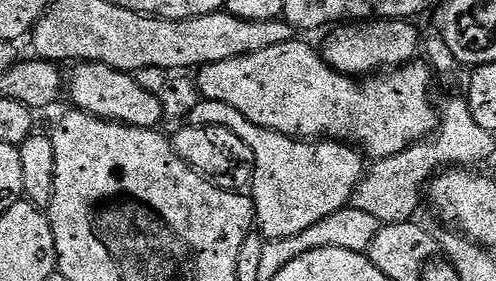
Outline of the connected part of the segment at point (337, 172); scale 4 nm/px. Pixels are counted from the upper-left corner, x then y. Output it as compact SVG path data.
M201 99L187 117L187 123L194 126L222 126L234 130L250 150L254 150L254 174L250 185L250 195L256 210L255 223L261 236L268 240L290 238L294 234L302 234L302 230L314 226L314 222L322 222L322 218L330 218L338 210L349 207L352 194L366 171L366 160L359 147L339 140L321 138L319 140L297 140L294 136L283 136L265 128L254 126L234 106L226 106L226 102L214 102Z

